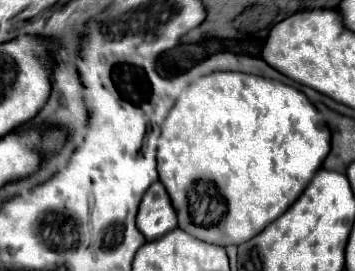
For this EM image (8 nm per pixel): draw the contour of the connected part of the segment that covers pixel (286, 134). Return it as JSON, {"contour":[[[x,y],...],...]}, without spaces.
{"contour":[[[213,72],[195,80],[161,124],[157,172],[177,212],[179,228],[219,246],[243,244],[277,220],[303,192],[331,150],[331,132],[303,92],[277,80],[243,72]]]}

